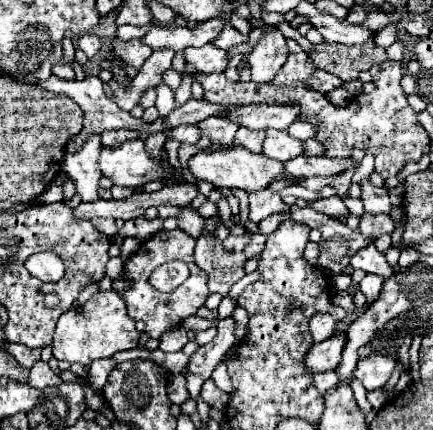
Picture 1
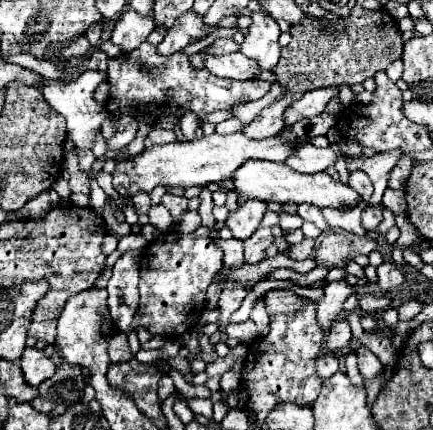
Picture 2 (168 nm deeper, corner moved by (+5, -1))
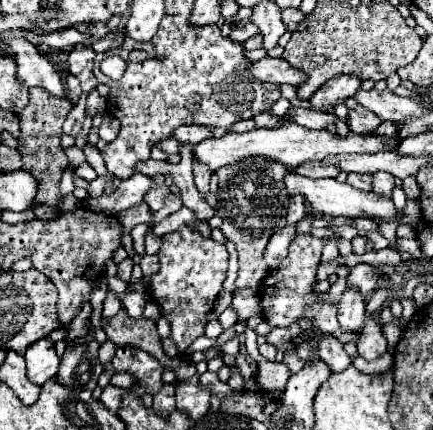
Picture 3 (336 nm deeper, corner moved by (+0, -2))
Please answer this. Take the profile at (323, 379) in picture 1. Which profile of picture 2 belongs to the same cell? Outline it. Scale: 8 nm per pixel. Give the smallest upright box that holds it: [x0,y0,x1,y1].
[316,353,339,379]

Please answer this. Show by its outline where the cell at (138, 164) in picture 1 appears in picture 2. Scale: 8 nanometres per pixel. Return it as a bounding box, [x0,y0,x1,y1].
[113,131,301,197]

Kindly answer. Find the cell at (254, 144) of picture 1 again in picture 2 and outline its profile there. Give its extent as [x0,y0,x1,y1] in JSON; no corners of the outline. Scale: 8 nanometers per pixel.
[243,5,403,139]

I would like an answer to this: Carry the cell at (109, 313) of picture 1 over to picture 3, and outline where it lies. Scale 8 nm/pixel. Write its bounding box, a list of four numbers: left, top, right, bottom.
[100,384,136,414]

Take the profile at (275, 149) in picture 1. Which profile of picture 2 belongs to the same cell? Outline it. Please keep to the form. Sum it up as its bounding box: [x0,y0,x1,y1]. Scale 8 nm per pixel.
[285,143,349,173]

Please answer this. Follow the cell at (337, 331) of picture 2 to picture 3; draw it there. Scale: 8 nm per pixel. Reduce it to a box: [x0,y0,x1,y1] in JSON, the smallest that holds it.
[338,290,366,332]

